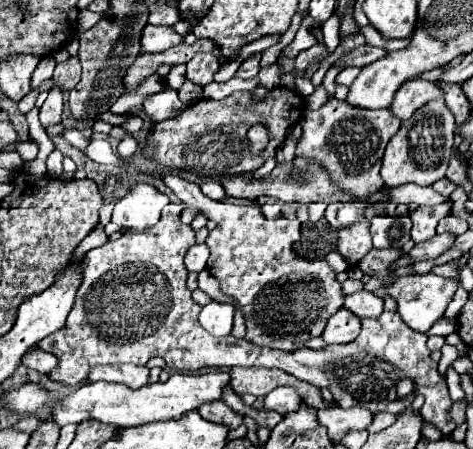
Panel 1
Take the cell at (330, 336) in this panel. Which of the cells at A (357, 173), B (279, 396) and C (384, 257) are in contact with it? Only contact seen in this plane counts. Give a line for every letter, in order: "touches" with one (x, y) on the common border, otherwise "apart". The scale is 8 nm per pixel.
A: apart
B: apart
C: apart

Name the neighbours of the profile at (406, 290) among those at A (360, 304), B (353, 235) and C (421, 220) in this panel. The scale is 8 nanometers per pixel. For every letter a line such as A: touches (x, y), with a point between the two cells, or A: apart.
A: touches (377, 295)
B: apart
C: apart

